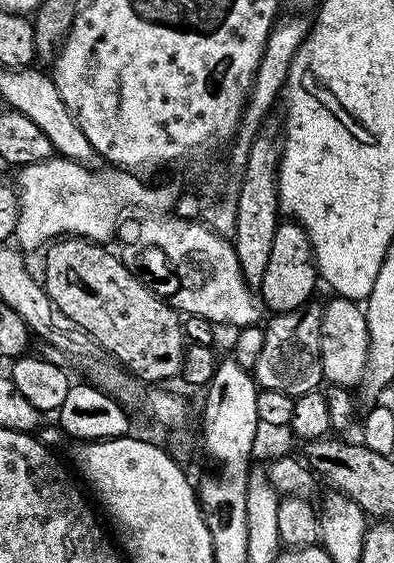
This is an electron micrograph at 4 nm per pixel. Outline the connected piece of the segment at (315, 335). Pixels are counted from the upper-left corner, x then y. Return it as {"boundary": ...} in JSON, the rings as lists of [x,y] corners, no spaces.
{"boundary":[[[318,300],[306,302],[293,312],[274,315],[265,326],[265,345],[253,371],[259,390],[280,390],[293,399],[324,385],[321,364],[321,316],[324,303]]]}

